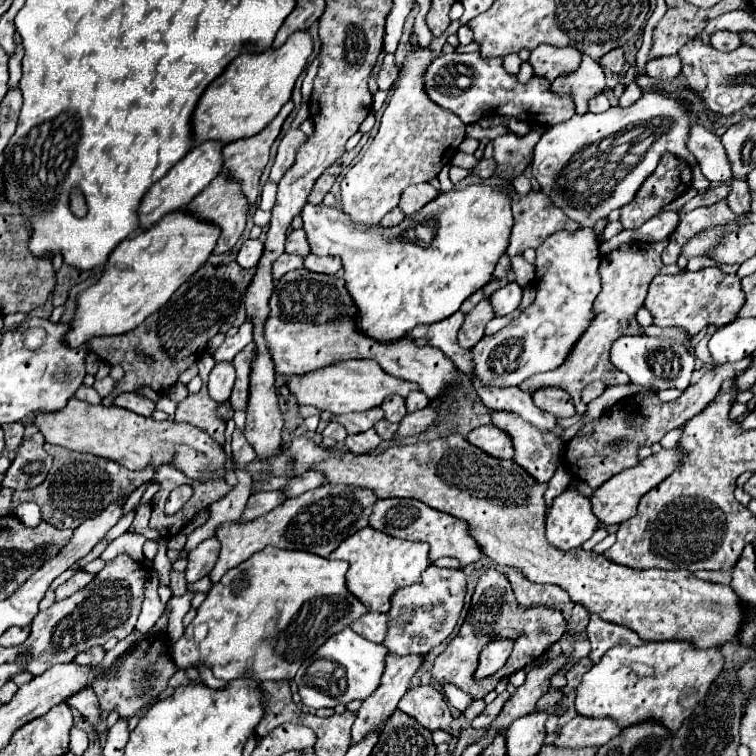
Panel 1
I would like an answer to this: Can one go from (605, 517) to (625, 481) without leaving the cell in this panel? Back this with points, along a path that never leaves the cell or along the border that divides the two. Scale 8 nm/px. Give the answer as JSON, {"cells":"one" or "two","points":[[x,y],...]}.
{"cells":"one","points":[[604,516]]}

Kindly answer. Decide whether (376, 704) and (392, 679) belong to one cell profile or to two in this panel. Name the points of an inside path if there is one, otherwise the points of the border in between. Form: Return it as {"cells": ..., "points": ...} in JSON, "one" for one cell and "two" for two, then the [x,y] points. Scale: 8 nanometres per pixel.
{"cells":"one","points":[[391,693]]}

